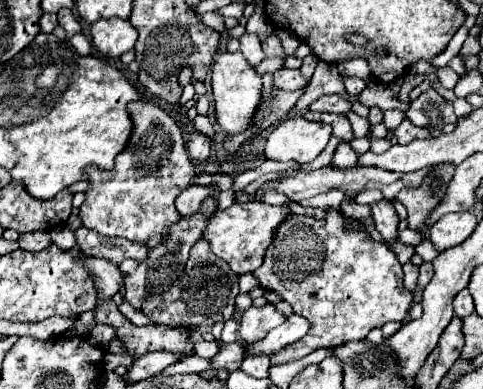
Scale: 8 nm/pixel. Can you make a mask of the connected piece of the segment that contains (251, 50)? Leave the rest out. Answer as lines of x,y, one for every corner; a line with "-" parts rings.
244,35
240,39
230,39
228,41
228,51
230,53
242,53
248,61
250,67
256,67
264,57
262,57
262,45
256,35

